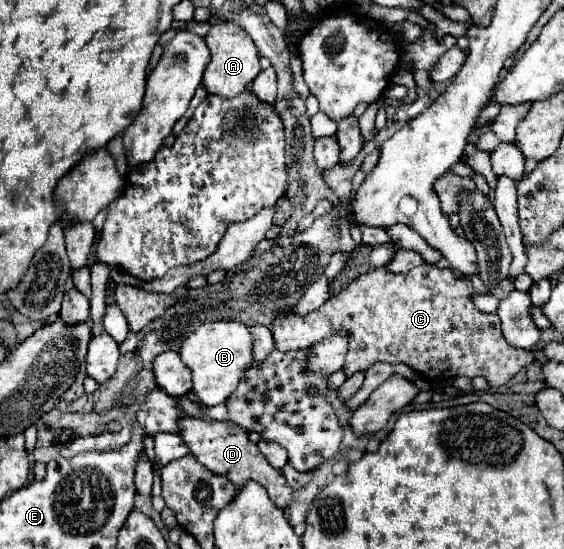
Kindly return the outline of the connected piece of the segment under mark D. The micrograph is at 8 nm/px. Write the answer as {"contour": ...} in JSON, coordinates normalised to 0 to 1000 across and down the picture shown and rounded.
{"contour":[[[330,756],[330,767],[323,767],[319,796],[330,800],[330,811],[337,814],[340,829],[379,865],[397,865],[404,869],[418,887],[433,887],[440,876],[454,876],[472,887],[479,909],[496,923],[507,927],[518,916],[518,887],[511,883],[507,869],[500,858],[486,854],[472,832],[457,821],[454,807],[440,800],[440,785],[422,778],[418,770],[408,767],[362,767]]]}

